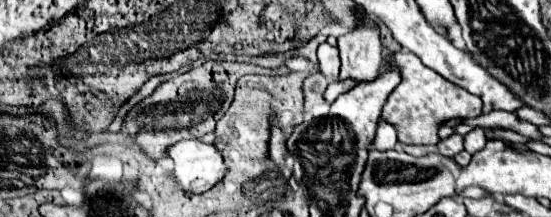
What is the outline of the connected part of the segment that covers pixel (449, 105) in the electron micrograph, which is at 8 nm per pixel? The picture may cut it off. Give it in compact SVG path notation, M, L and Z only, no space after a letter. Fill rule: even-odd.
M399 51L393 55L393 65L401 71L401 83L389 95L381 117L393 125L397 125L399 141L413 143L413 145L435 145L439 142L437 129L439 123L455 119L455 117L479 117L481 115L481 99L471 95L467 89L445 81L439 73L429 69L427 65L417 59L417 55L409 51Z

